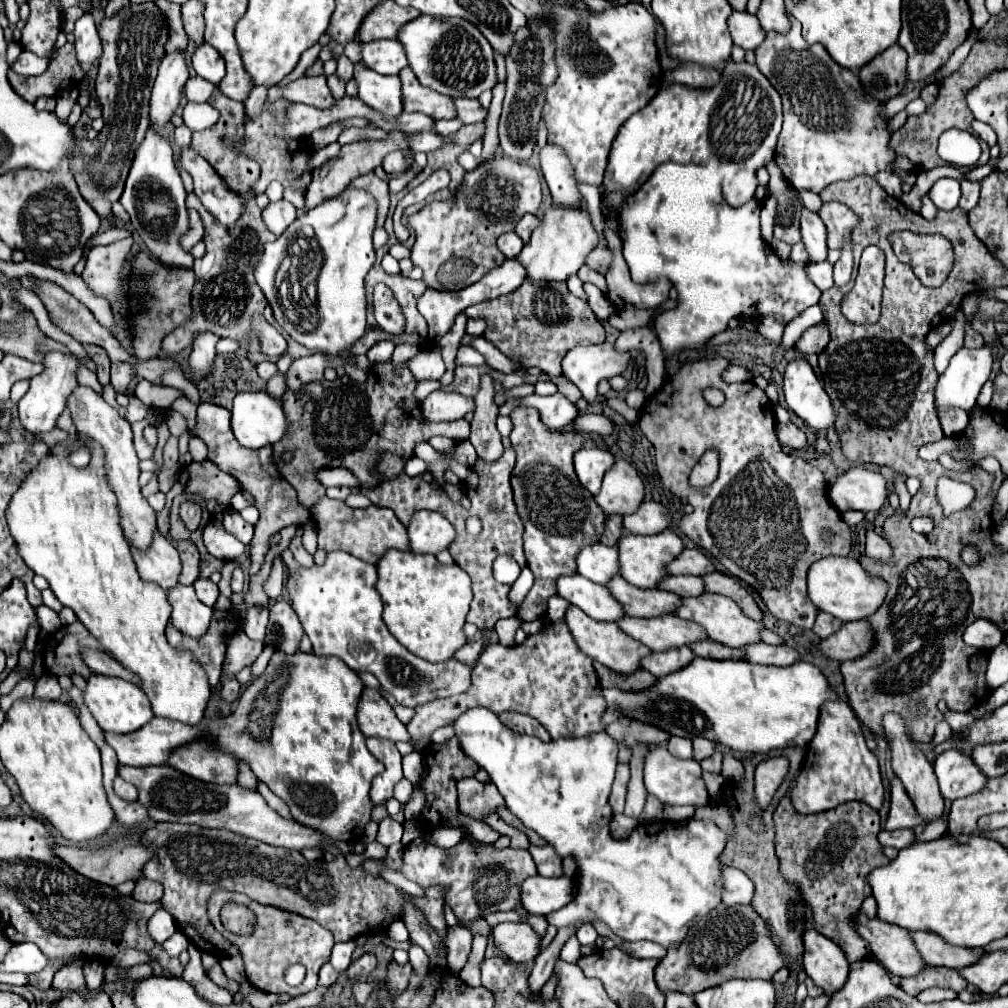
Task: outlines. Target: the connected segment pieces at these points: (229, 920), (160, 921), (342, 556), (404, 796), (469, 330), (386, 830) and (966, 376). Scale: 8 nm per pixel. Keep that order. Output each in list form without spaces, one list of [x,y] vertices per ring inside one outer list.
[[[225,904],[225,908],[221,910],[221,920],[225,922],[225,926],[237,926],[237,930],[241,930],[243,926],[243,934],[251,932],[255,926],[255,918],[253,912],[245,906],[237,906],[237,904]]]
[[[159,908],[151,918],[149,918],[149,934],[157,944],[163,944],[173,932],[175,932],[175,920],[171,918],[171,914],[163,908]]]
[[[283,550],[281,558],[287,570],[295,570],[295,580],[287,580],[293,610],[297,612],[305,634],[313,644],[317,656],[337,656],[351,670],[371,672],[379,678],[381,686],[389,690],[403,706],[415,708],[435,698],[447,698],[471,688],[471,666],[459,660],[439,664],[425,662],[405,650],[387,630],[381,612],[383,602],[375,590],[377,570],[373,564],[353,558],[345,552],[329,552],[323,566],[309,570],[297,566],[291,550]]]
[[[405,778],[395,786],[395,792],[393,792],[393,796],[401,802],[401,804],[405,804],[407,800],[409,800],[409,796],[411,796],[411,788],[413,788],[413,784],[409,784]]]
[[[469,318],[466,324],[466,333],[469,335],[480,336],[483,335],[487,324],[484,319]]]
[[[385,818],[379,822],[379,832],[377,832],[377,842],[381,842],[383,846],[391,846],[395,842],[401,842],[403,836],[403,824],[395,822],[393,818]]]
[[[983,346],[983,348],[961,348],[949,362],[947,370],[939,376],[937,386],[935,386],[935,410],[939,416],[945,416],[953,410],[965,410],[971,412],[975,408],[977,396],[981,392],[981,386],[989,380],[991,374],[991,366],[993,366],[993,356],[991,356],[991,348]]]

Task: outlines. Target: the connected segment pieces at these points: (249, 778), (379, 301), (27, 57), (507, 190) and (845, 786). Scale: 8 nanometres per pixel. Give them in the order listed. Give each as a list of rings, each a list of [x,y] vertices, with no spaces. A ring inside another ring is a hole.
[[[241,762],[241,764],[239,764],[239,778],[237,778],[237,784],[241,784],[241,786],[245,786],[245,788],[255,790],[257,778],[253,776],[253,772],[251,772],[249,764],[245,764],[245,762]]]
[[[377,284],[373,292],[373,314],[377,324],[391,334],[401,334],[405,320],[393,292],[385,284]]]
[[[54,46],[47,58],[39,58],[39,56],[35,56],[33,52],[23,50],[23,52],[19,54],[19,58],[15,60],[15,64],[11,66],[11,70],[15,70],[15,72],[21,74],[21,76],[37,76],[37,74],[41,74],[41,72],[47,70],[48,59],[55,49],[56,47]]]
[[[495,158],[489,164],[479,164],[473,172],[467,172],[453,202],[431,202],[421,212],[409,218],[409,224],[417,236],[411,248],[411,260],[415,266],[423,270],[423,282],[427,284],[427,288],[439,292],[457,292],[479,282],[485,274],[501,266],[505,256],[499,252],[495,240],[503,232],[511,232],[515,228],[517,224],[515,214],[519,214],[519,218],[525,212],[535,214],[539,210],[539,204],[541,204],[539,172],[523,162],[515,162],[509,158]]]
[[[837,692],[837,700],[827,700],[821,706],[819,724],[813,740],[807,748],[807,758],[797,776],[797,784],[791,790],[791,800],[797,812],[813,814],[835,808],[843,802],[861,800],[871,808],[879,810],[883,804],[883,784],[875,754],[867,748],[861,724],[849,704]]]

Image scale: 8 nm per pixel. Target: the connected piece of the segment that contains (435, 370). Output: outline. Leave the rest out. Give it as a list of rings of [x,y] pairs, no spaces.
[[[439,348],[423,350],[421,354],[409,360],[409,368],[415,380],[427,380],[427,378],[439,380],[445,374],[445,362],[441,358],[441,350]]]

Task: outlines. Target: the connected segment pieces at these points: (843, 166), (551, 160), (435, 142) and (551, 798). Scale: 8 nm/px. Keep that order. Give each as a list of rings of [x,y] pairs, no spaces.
[[[789,16],[789,20],[791,28],[785,36],[781,36],[781,32],[769,32],[765,42],[755,52],[757,68],[783,98],[785,118],[775,152],[775,162],[779,164],[783,176],[795,190],[807,188],[821,192],[825,186],[837,180],[851,180],[859,174],[871,176],[879,170],[889,170],[889,164],[895,160],[895,152],[889,152],[891,134],[887,132],[887,120],[881,118],[883,104],[861,92],[857,74],[839,66],[821,44],[807,44],[793,16]]]
[[[547,144],[541,150],[541,170],[555,204],[575,206],[583,202],[583,196],[577,190],[577,182],[573,180],[573,168],[559,146]]]
[[[423,134],[423,136],[409,136],[409,144],[413,152],[431,152],[441,146],[441,136],[437,134]]]
[[[471,708],[463,712],[453,722],[453,728],[461,750],[489,774],[491,782],[503,794],[507,808],[525,824],[525,828],[535,830],[547,844],[555,848],[561,858],[571,856],[577,864],[579,892],[565,908],[545,916],[551,926],[579,928],[583,924],[601,922],[623,940],[651,940],[667,948],[671,942],[681,942],[687,930],[721,902],[721,870],[717,856],[725,848],[727,836],[709,820],[691,818],[667,826],[661,822],[647,824],[647,834],[641,834],[641,840],[637,842],[639,850],[625,850],[625,860],[613,858],[613,848],[621,848],[621,840],[613,840],[613,836],[609,836],[613,814],[607,800],[617,768],[617,744],[605,732],[583,738],[559,738],[541,742],[533,736],[517,734],[505,728],[499,716],[487,708]]]

